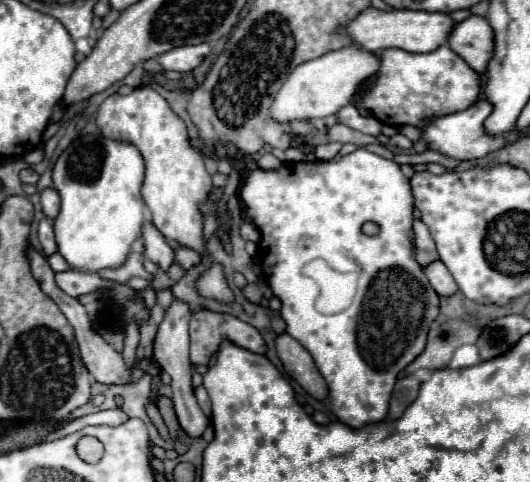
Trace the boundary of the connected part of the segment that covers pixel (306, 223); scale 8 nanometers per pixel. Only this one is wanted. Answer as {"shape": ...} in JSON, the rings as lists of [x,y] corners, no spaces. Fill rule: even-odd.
{"shape":[[[365,148],[329,160],[329,162],[285,162],[279,170],[255,168],[245,174],[241,186],[241,200],[247,206],[249,218],[261,232],[261,242],[257,246],[257,264],[271,286],[273,294],[281,300],[281,316],[287,324],[287,334],[305,346],[313,356],[315,366],[329,386],[329,408],[347,426],[361,428],[365,424],[381,422],[389,410],[389,396],[397,382],[397,374],[411,364],[425,348],[429,324],[439,314],[439,296],[431,288],[427,276],[415,260],[413,246],[413,194],[411,184],[403,176],[399,164],[377,156]],[[365,222],[377,222],[381,232],[377,236],[365,236],[361,226]],[[313,258],[325,258],[335,270],[359,272],[359,288],[353,304],[335,316],[325,316],[315,310],[315,298],[319,296],[319,286],[301,276],[303,264]],[[373,264],[395,264],[375,278],[361,278],[369,274]]]}

